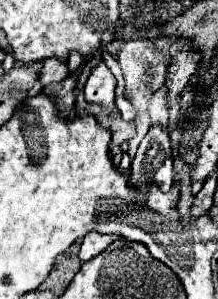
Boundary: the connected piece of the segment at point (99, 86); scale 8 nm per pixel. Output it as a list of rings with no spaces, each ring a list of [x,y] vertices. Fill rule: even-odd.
[[[100,62],[84,88],[84,96],[88,102],[96,102],[104,108],[114,108],[114,88],[116,88],[116,78],[112,76],[112,72],[106,68],[104,62]]]

